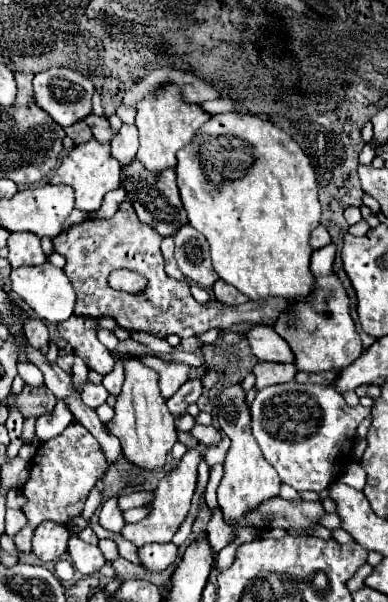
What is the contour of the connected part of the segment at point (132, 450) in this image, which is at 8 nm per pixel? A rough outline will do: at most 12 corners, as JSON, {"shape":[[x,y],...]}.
{"shape":[[125,362],[109,432],[139,468],[165,464],[175,418],[157,374]]}

